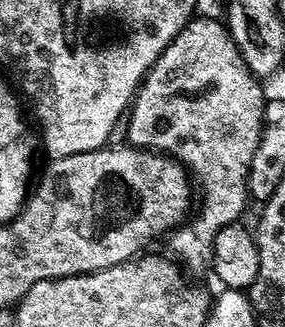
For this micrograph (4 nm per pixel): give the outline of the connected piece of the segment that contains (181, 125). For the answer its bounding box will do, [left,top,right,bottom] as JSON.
[127,16,267,269]

